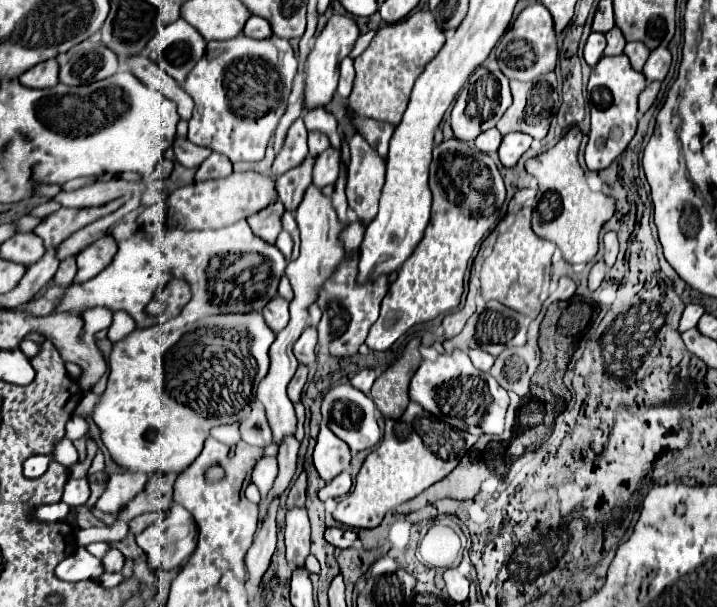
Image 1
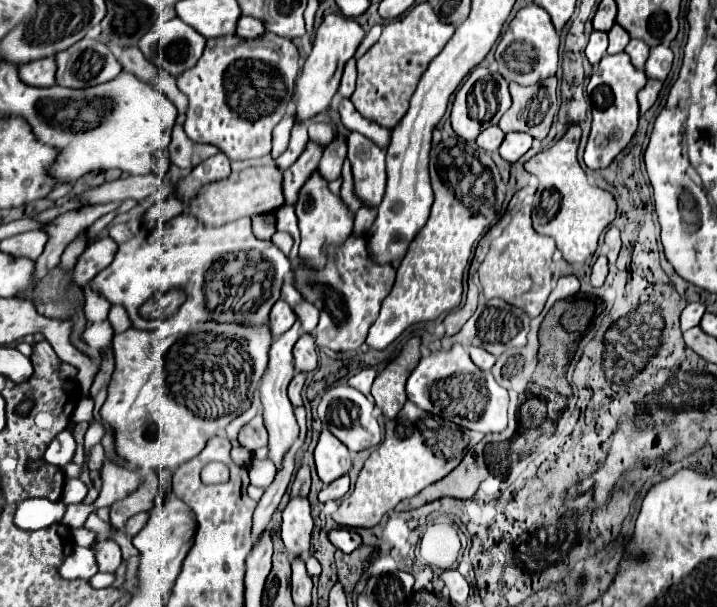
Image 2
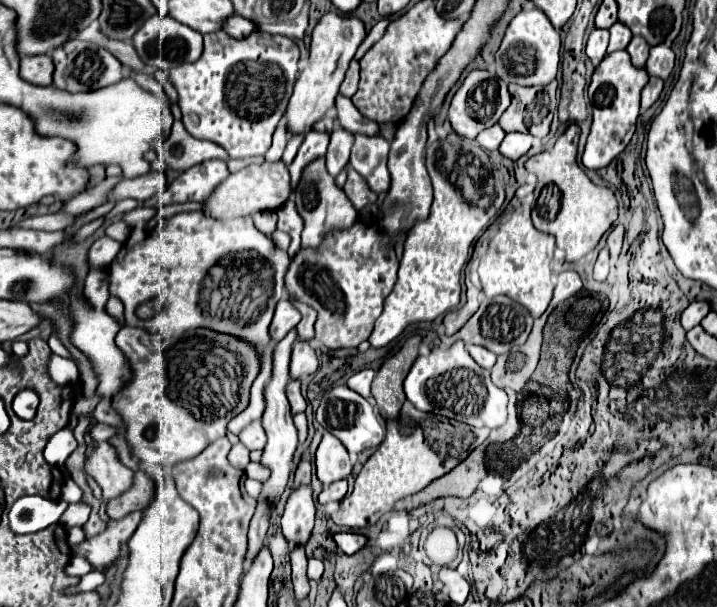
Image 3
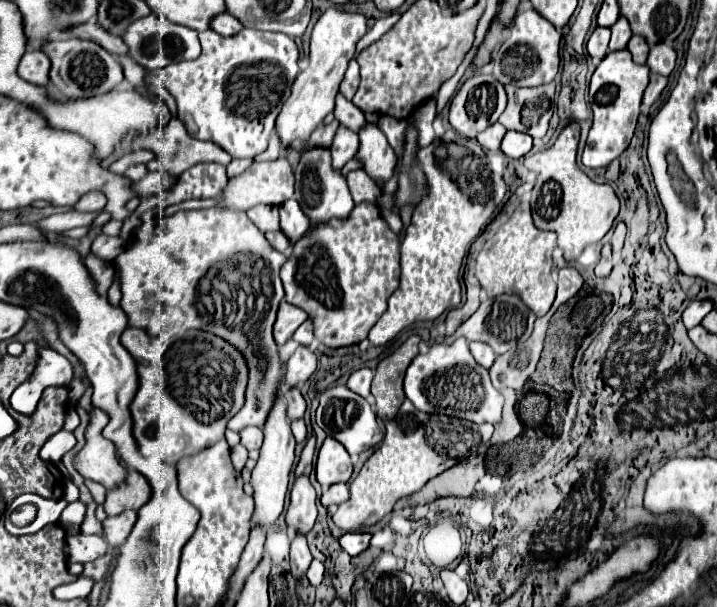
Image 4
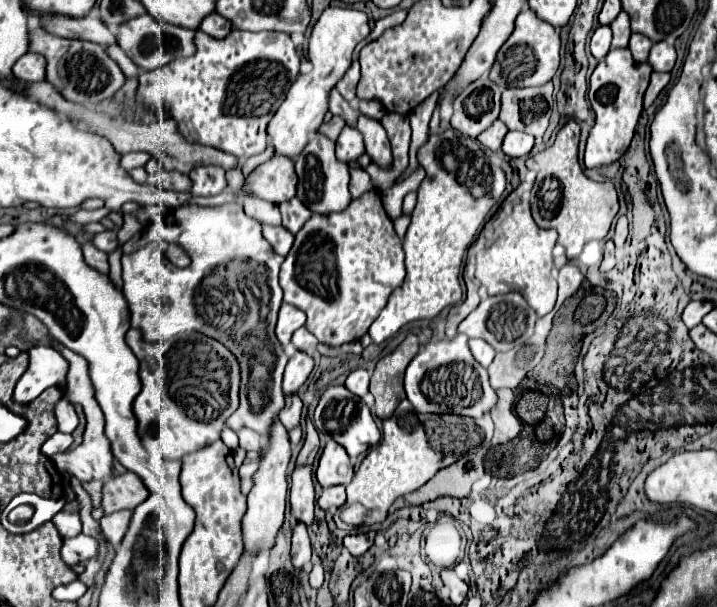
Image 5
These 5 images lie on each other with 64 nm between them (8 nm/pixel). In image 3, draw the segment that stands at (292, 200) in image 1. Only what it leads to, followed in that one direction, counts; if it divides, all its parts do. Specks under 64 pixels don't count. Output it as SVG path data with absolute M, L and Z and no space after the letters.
M310 130L294 158L294 162L288 166L288 172L290 172L290 180L292 180L292 192L296 190L296 184L300 180L300 172L304 172L304 168L326 154L326 148L328 148L328 142L330 142L330 136L328 134L320 134L320 132L314 132Z

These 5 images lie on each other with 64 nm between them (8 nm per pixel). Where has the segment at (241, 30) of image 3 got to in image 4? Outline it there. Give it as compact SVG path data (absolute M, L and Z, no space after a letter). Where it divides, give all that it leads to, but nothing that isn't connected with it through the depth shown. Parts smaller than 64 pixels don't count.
M220 14L212 20L212 30L222 34L222 36L234 36L236 32L244 30L244 26L232 14Z

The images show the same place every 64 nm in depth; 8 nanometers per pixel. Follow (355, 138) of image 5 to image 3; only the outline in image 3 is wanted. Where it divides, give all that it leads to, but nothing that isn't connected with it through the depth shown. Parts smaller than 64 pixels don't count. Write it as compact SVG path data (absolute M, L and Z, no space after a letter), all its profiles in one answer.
M336 126L332 136L330 136L330 146L326 152L326 168L330 176L338 176L344 168L344 164L348 164L350 158L350 148L352 148L352 134L348 130L344 130L342 126Z

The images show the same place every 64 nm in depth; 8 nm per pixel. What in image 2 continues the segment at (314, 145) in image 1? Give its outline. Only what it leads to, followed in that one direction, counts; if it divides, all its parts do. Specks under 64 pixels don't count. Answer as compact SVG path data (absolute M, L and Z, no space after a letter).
M311 123L308 126L308 136L314 144L324 148L333 140L333 130L328 123Z

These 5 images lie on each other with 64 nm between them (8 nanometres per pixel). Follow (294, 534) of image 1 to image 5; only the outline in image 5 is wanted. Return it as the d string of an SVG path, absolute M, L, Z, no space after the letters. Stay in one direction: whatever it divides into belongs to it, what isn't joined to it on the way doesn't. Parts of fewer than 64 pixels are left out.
M302 466L294 468L292 472L292 486L290 486L290 514L292 522L304 522L310 526L314 522L314 484L312 484L312 468Z

